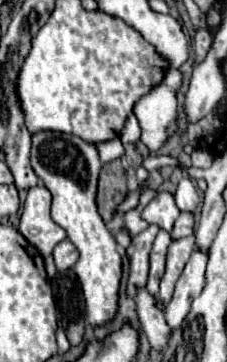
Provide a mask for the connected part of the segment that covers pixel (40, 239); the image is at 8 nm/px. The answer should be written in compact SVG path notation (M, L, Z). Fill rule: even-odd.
M33 186L27 192L27 200L21 214L19 232L33 244L43 258L51 256L53 248L67 238L65 230L57 226L49 214L51 192L45 186Z

